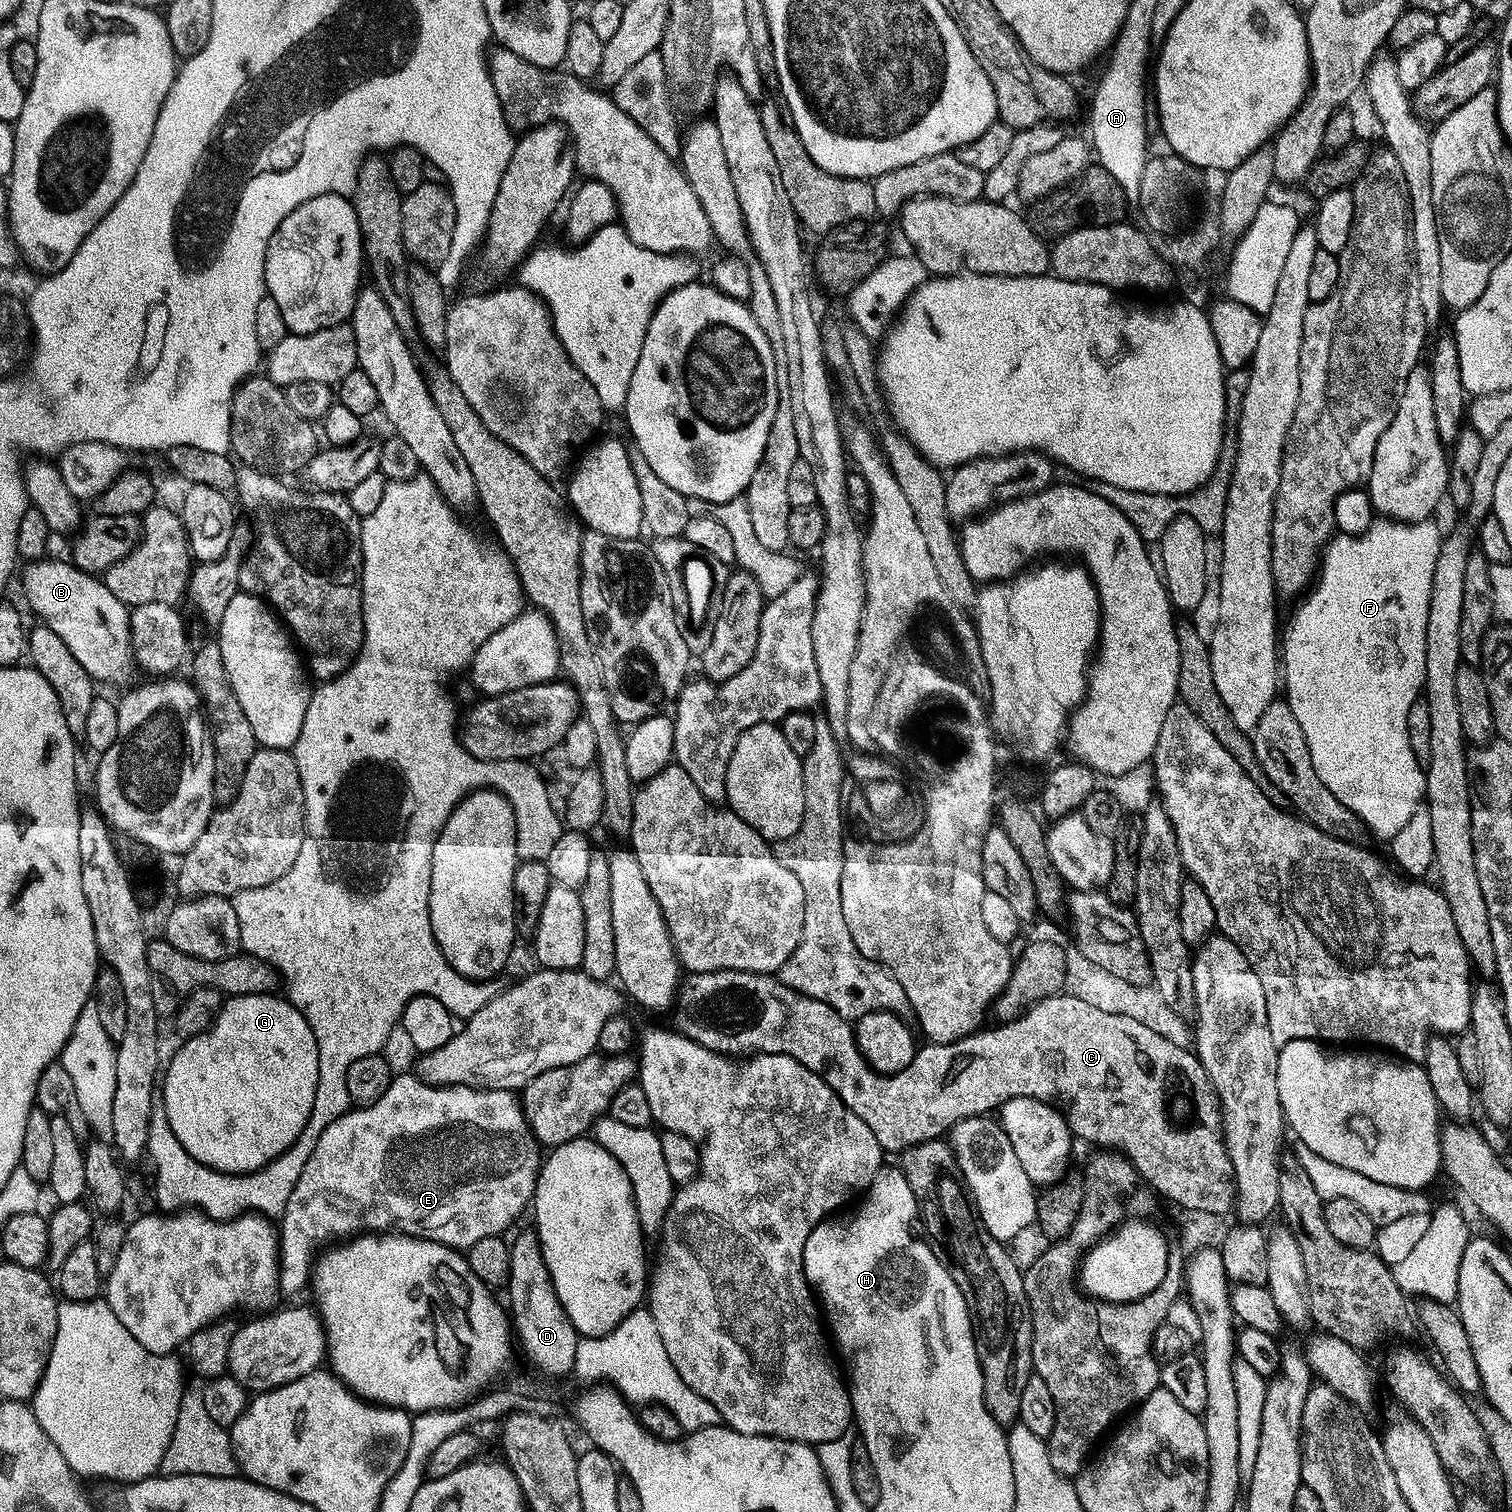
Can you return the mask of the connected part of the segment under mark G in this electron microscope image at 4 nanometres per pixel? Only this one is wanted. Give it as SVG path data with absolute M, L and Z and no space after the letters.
M261 994L259 996L234 996L221 1007L220 1014L212 1027L198 1036L187 1037L184 1045L172 1056L168 1064L168 1073L162 1076L162 1091L166 1118L170 1118L170 1130L174 1130L174 1138L182 1142L186 1154L216 1172L239 1174L241 1172L256 1172L265 1168L274 1158L278 1158L302 1134L308 1124L310 1110L314 1106L314 1090L318 1086L318 1042L306 1022L306 1018L287 999L276 997L276 994Z

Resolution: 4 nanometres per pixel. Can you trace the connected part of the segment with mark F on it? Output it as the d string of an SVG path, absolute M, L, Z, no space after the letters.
M1387 518L1381 519L1379 522L1373 523L1372 527L1368 529L1366 534L1357 535L1355 538L1349 538L1347 535L1340 534L1335 538L1328 540L1326 547L1322 552L1322 559L1318 564L1318 578L1320 574L1320 581L1315 581L1312 593L1305 598L1300 604L1300 609L1296 612L1296 617L1288 624L1288 629L1283 629L1282 632L1282 688L1288 691L1286 696L1286 702L1290 706L1290 710L1294 714L1294 718L1298 722L1298 726L1302 730L1302 734L1306 738L1306 746L1310 750L1310 758L1312 759L1312 765L1314 770L1318 774L1320 781L1324 783L1326 790L1333 795L1333 798L1343 807L1347 809L1351 815L1355 816L1357 821L1361 825L1364 824L1373 832L1376 836L1381 836L1384 842L1391 841L1394 834L1398 834L1398 830L1402 830L1402 826L1406 826L1406 822L1410 822L1410 814L1414 814L1414 810L1421 807L1422 801L1424 800L1424 773L1425 769L1416 761L1416 752L1412 749L1412 740L1408 737L1408 715L1412 712L1412 703L1415 702L1416 696L1421 695L1424 679L1426 678L1426 622L1428 621L1428 611L1430 610L1430 590L1432 589L1432 583L1434 582L1434 562L1438 558L1440 553L1440 545L1442 543L1442 531L1436 524L1432 524L1431 519L1423 520L1417 524L1401 524L1399 522L1393 522Z

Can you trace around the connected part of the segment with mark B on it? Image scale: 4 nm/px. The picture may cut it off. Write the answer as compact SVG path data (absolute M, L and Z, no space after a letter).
M41 558L27 565L24 572L24 592L28 595L28 604L40 615L39 619L48 625L62 642L78 658L78 662L92 677L93 681L105 680L108 684L124 684L132 676L134 669L134 653L132 650L132 627L128 625L130 615L129 605L111 592L104 584L103 579L97 578L93 573L84 572L71 562L63 564L60 560Z

